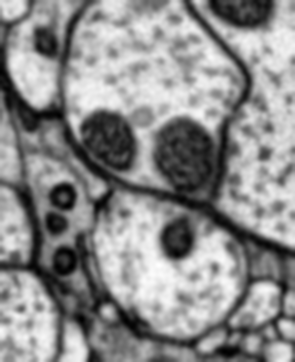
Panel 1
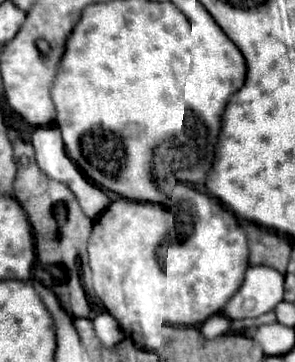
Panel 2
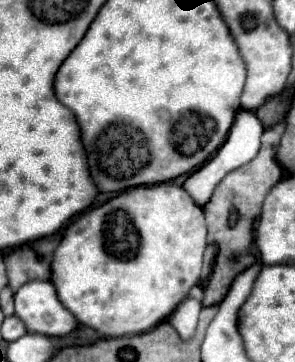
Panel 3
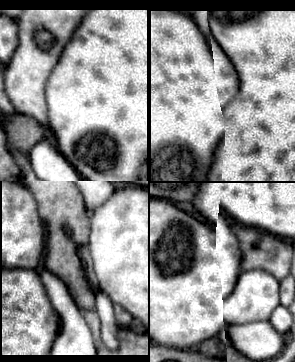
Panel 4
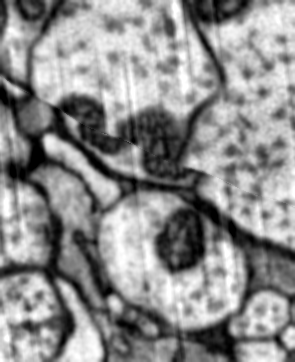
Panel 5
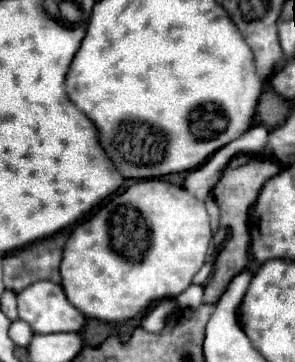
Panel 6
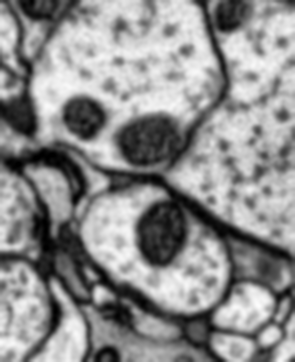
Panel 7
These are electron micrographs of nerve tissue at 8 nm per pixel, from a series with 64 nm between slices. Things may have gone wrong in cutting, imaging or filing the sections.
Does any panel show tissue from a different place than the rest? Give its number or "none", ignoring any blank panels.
none

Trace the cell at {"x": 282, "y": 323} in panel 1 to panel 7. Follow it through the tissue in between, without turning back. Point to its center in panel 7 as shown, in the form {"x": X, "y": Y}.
{"x": 269, "y": 336}

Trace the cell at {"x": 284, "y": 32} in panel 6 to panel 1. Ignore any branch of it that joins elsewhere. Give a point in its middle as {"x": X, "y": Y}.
{"x": 12, "y": 3}

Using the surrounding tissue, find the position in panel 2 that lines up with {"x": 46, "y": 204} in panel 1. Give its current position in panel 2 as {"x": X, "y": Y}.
{"x": 44, "y": 218}

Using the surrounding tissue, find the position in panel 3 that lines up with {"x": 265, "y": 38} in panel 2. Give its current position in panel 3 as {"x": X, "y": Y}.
{"x": 31, "y": 52}

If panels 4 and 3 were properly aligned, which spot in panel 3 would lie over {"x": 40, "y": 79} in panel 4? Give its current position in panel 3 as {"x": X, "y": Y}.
{"x": 254, "y": 57}

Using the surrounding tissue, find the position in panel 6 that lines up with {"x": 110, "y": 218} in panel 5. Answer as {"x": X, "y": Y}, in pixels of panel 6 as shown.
{"x": 197, "y": 212}

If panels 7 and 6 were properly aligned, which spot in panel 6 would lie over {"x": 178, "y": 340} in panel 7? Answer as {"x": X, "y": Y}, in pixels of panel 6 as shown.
{"x": 116, "y": 340}

